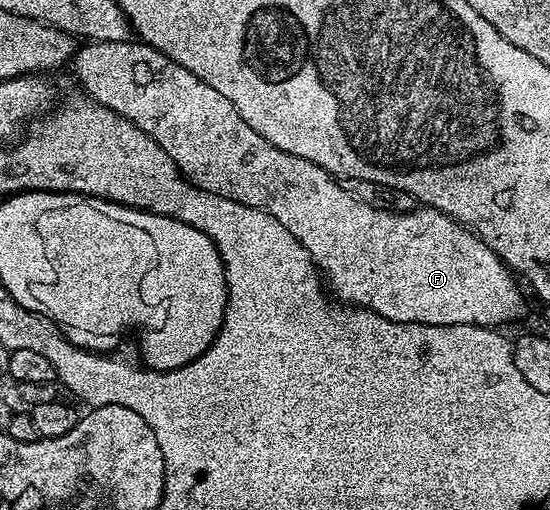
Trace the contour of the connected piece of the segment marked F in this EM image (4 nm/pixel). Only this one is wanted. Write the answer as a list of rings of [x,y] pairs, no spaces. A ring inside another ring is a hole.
[[[127,40],[125,42],[91,41],[83,46],[86,47],[83,50],[81,47],[72,59],[74,74],[78,77],[79,84],[86,89],[83,91],[93,98],[95,102],[108,107],[112,112],[116,112],[120,116],[124,116],[129,122],[136,124],[136,128],[140,128],[145,134],[152,136],[152,140],[156,140],[156,144],[160,144],[160,148],[164,148],[164,152],[168,152],[168,156],[172,156],[176,168],[182,173],[183,178],[192,185],[199,186],[204,192],[212,192],[216,196],[236,200],[245,206],[260,208],[264,212],[268,212],[276,220],[280,220],[280,224],[284,224],[284,228],[288,228],[288,232],[292,232],[292,236],[296,236],[296,240],[300,240],[300,244],[306,249],[308,256],[312,259],[314,265],[318,267],[323,279],[328,283],[329,293],[339,303],[371,310],[393,322],[428,324],[429,326],[502,328],[505,322],[514,322],[525,312],[526,298],[522,295],[521,288],[518,287],[519,279],[515,277],[510,267],[505,266],[498,259],[496,252],[492,252],[492,248],[488,248],[488,244],[484,244],[484,240],[480,235],[474,233],[467,226],[461,226],[455,218],[449,218],[444,212],[433,210],[430,206],[422,206],[419,209],[410,210],[406,214],[396,214],[393,210],[377,210],[368,204],[360,204],[360,200],[352,200],[352,196],[348,196],[348,192],[344,192],[341,181],[336,180],[333,174],[329,174],[324,168],[320,168],[300,156],[292,156],[288,152],[268,144],[268,140],[264,140],[264,136],[260,136],[260,132],[248,128],[248,123],[244,121],[244,116],[240,116],[240,112],[236,112],[236,108],[232,108],[232,100],[226,99],[225,96],[220,96],[220,92],[216,92],[216,88],[211,88],[209,84],[204,84],[204,80],[200,80],[200,76],[192,76],[192,72],[188,72],[188,68],[180,68],[180,64],[176,64],[176,60],[164,56],[159,50],[147,46],[141,40]]]

